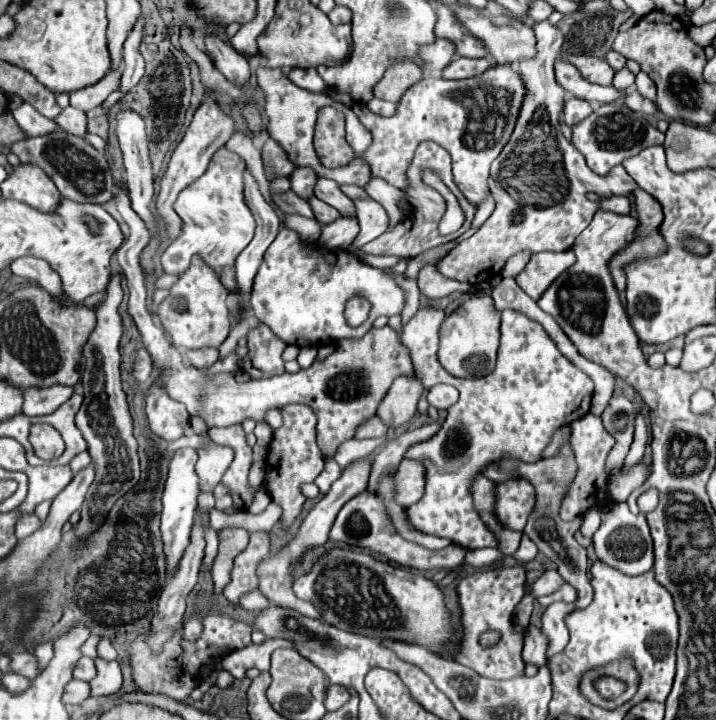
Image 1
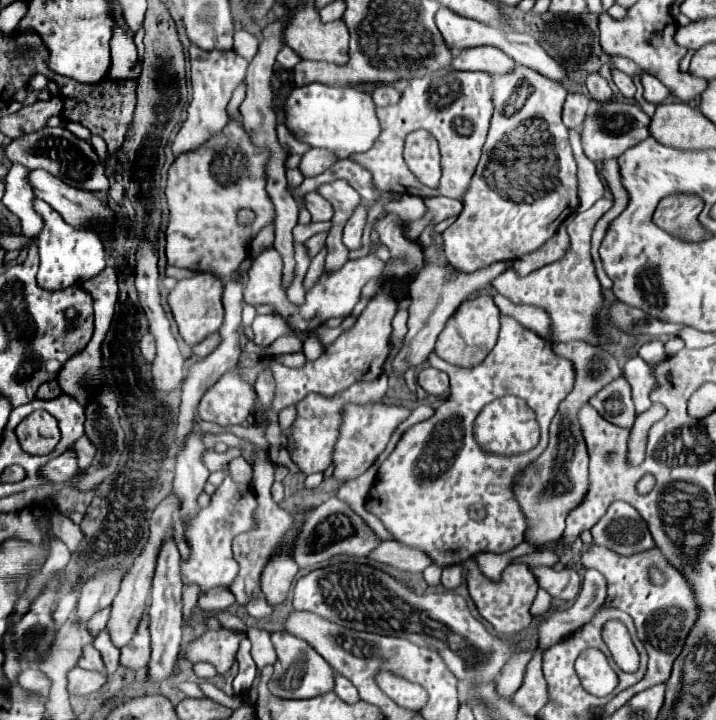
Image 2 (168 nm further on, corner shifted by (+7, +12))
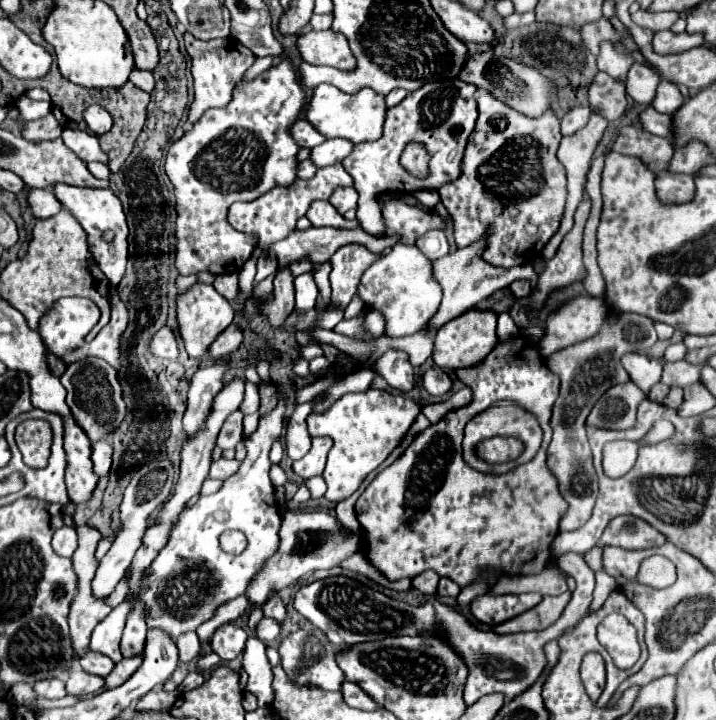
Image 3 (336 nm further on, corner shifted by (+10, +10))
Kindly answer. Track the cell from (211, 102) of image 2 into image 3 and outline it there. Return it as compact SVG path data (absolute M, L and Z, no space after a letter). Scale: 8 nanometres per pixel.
M186 34L184 42L186 42L186 52L192 60L192 76L194 76L194 102L188 112L188 124L194 124L208 108L218 108L218 106L224 108L230 102L236 82L254 64L256 56L234 38L202 42L196 40L192 34Z

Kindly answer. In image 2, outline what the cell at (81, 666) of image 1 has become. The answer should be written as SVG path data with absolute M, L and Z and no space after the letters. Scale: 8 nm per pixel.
M89 644L85 650L83 650L83 656L79 658L79 668L85 668L85 670L95 670L95 672L105 672L105 664L103 664L103 658L101 654Z

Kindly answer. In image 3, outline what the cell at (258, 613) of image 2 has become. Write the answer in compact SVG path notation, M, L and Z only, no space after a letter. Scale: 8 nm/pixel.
M264 616L264 618L258 622L258 626L256 626L256 634L258 634L260 640L266 640L266 644L270 644L272 640L278 638L278 634L280 634L280 624L278 624L274 618L266 618L266 616Z

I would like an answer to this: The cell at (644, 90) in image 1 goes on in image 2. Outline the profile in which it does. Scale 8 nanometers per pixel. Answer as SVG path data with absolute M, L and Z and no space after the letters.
M643 74L643 80L641 80L641 84L643 84L643 88L645 88L645 100L647 102L651 102L651 104L663 104L669 96L671 96L671 92L669 92L669 88L665 86L665 84L661 84L655 76L651 76L651 74Z

